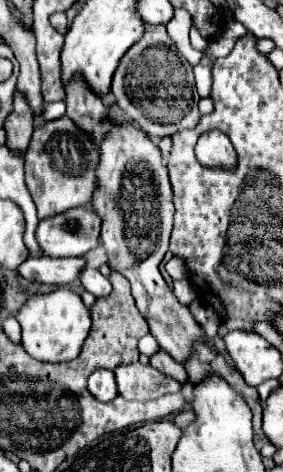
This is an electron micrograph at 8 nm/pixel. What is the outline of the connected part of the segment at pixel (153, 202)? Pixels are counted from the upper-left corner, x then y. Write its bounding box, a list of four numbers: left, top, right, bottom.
[93,126,215,364]

